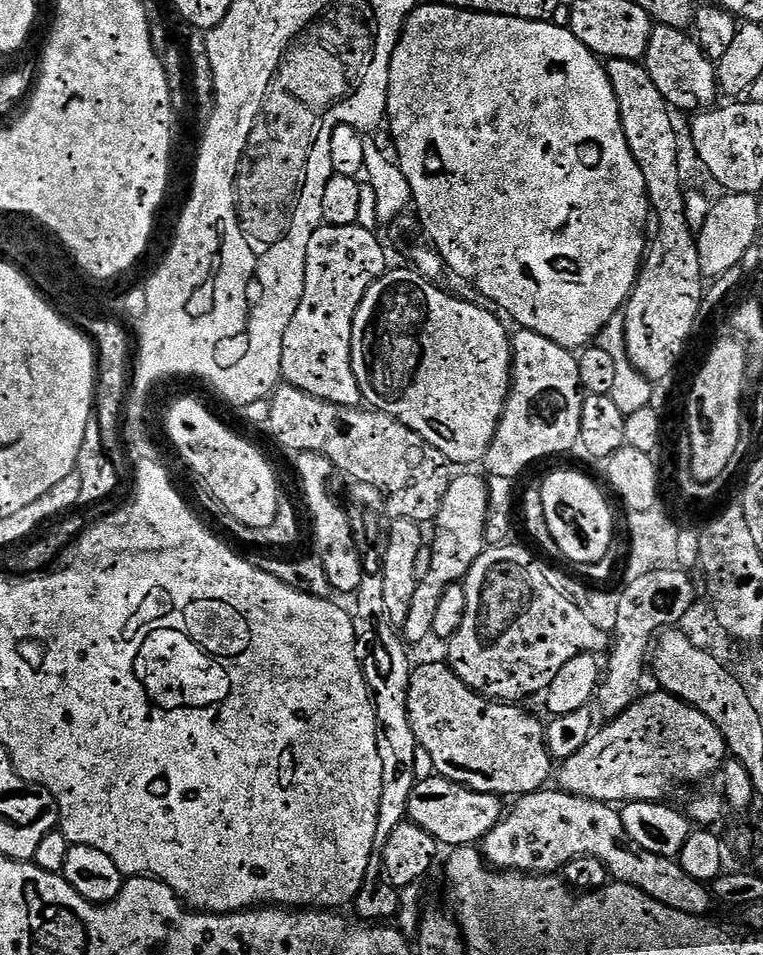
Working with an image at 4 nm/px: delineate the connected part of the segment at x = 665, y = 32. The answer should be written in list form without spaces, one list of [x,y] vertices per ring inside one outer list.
[[[653,27],[646,67],[650,78],[654,78],[654,86],[658,86],[662,98],[666,98],[673,109],[681,108],[684,112],[690,112],[689,114],[697,114],[711,109],[717,103],[717,65],[687,31]]]

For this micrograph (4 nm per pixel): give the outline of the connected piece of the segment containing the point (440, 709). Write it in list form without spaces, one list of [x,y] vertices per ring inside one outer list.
[[[417,663],[412,669],[408,709],[416,743],[426,750],[426,754],[430,754],[430,758],[434,758],[436,775],[445,776],[455,784],[479,792],[493,792],[501,798],[519,798],[541,791],[551,776],[553,779],[554,759],[546,746],[545,721],[531,716],[526,709],[520,707],[524,706],[480,696],[470,686],[466,686],[466,682],[462,682],[462,678],[458,678],[458,674],[447,663]]]

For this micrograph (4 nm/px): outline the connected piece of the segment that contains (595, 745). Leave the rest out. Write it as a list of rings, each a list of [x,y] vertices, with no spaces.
[[[663,690],[655,691],[649,696],[648,693],[641,695],[625,712],[611,717],[605,728],[603,725],[592,733],[586,746],[582,746],[582,750],[578,750],[574,758],[563,761],[558,770],[559,791],[613,806],[633,804],[636,800],[660,802],[667,797],[664,796],[667,792],[674,791],[683,780],[688,784],[700,784],[723,769],[729,755],[728,742],[718,726],[714,726],[714,722],[710,722],[706,714],[687,701]]]

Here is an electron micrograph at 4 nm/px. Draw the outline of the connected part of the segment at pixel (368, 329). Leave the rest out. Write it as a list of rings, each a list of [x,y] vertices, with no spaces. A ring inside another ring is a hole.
[[[408,267],[409,269],[395,268],[385,272],[372,284],[366,298],[362,300],[362,306],[358,308],[358,314],[354,320],[352,365],[354,374],[358,378],[363,403],[369,409],[385,412],[390,418],[402,422],[402,426],[410,426],[410,430],[414,430],[414,434],[422,434],[422,438],[426,438],[426,442],[430,442],[430,446],[434,446],[434,450],[442,450],[442,454],[446,454],[446,458],[451,460],[453,465],[476,464],[479,460],[481,463],[487,457],[490,446],[494,442],[500,420],[504,417],[504,408],[508,405],[509,393],[512,390],[512,336],[504,329],[505,321],[495,311],[489,310],[487,307],[479,308],[478,305],[471,304],[468,300],[459,300],[458,297],[443,292],[439,283],[428,280],[411,267]]]

